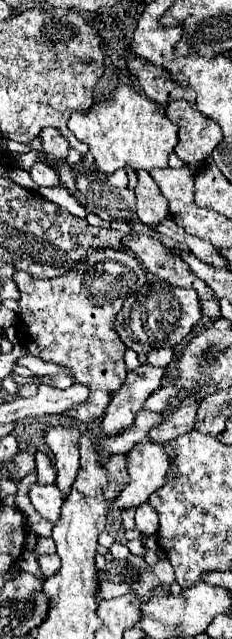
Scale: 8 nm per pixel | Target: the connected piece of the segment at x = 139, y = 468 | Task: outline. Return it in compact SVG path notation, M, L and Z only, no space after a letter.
M143 440L133 446L129 452L129 484L123 488L119 498L113 502L113 510L137 508L147 498L159 490L165 480L165 472L169 468L169 456L165 452L165 444Z

